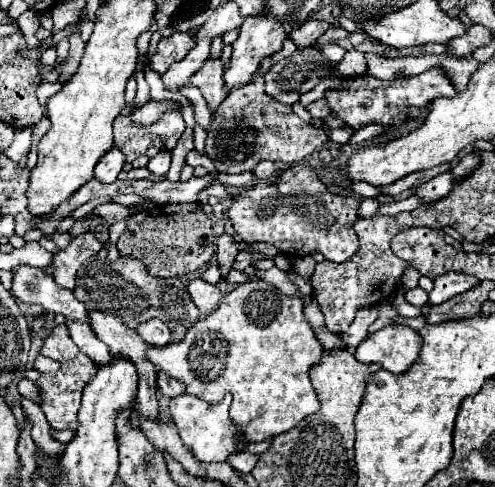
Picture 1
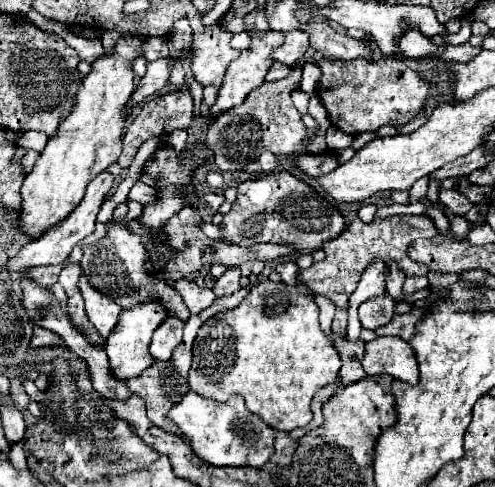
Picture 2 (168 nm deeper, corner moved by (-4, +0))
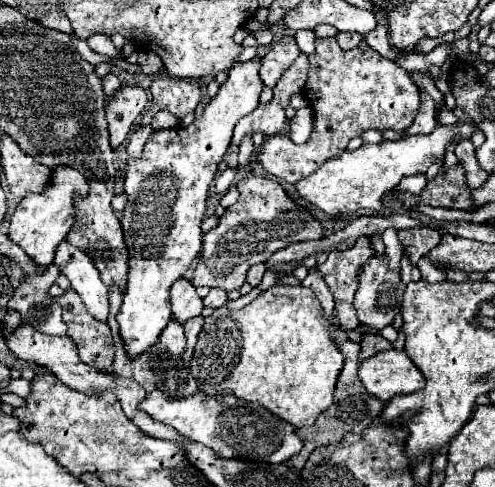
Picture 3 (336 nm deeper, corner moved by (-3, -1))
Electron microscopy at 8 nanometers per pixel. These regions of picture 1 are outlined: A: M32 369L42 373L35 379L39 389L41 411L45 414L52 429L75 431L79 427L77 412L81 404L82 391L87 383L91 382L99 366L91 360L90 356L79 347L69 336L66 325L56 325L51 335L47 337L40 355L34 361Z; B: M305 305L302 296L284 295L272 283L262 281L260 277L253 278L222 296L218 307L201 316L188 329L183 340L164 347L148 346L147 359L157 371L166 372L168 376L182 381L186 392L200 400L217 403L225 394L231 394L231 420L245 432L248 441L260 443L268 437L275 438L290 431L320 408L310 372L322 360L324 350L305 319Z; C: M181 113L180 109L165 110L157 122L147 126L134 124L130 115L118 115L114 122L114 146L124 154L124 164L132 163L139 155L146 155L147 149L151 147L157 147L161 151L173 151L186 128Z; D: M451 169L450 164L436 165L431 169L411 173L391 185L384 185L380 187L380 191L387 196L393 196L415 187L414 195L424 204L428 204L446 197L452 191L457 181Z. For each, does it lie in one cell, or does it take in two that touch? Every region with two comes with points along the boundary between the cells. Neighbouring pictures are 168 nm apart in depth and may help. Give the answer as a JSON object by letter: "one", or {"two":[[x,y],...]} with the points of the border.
{"A":{"two":[[40,354],[51,358],[59,366],[53,373],[42,374]]},"B":"one","C":"one","D":{"two":[[450,172],[436,174],[415,188]]}}

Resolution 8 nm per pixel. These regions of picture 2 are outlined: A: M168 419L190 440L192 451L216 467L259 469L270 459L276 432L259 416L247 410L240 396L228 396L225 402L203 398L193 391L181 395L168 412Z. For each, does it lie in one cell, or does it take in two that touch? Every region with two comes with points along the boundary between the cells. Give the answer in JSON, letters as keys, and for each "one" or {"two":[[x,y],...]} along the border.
{"A":"one"}

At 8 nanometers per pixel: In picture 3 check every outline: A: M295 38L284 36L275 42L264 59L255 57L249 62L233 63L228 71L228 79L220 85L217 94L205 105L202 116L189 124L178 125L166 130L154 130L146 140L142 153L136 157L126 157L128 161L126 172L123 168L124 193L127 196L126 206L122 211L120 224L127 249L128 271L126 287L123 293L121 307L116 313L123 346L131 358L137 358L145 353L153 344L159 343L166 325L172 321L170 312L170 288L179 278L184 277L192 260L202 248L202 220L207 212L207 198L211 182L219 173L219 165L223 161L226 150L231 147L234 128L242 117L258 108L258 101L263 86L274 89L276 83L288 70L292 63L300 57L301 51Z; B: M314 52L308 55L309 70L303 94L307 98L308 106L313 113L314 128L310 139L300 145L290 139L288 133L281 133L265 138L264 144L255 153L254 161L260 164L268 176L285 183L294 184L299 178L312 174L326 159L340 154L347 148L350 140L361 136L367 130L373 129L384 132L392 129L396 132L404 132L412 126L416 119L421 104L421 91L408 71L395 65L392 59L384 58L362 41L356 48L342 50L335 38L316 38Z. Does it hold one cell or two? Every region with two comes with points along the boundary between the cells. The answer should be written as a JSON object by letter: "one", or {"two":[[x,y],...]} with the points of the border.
{"A":{"two":[[261,59],[258,66],[258,76],[263,85]]},"B":"one"}

